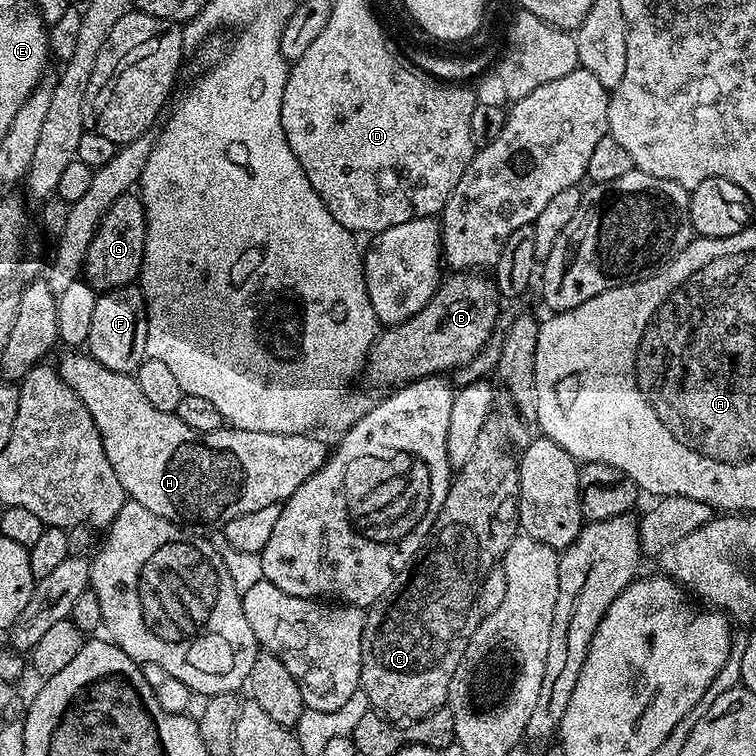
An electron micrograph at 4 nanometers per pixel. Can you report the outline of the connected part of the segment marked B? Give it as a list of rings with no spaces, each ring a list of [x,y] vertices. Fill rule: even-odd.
[[[458,270],[448,275],[443,277],[440,287],[432,295],[430,302],[426,302],[426,306],[422,306],[418,314],[414,314],[401,324],[385,327],[377,335],[366,361],[366,376],[368,372],[370,383],[387,389],[389,386],[410,384],[413,380],[421,380],[423,376],[451,373],[471,362],[497,331],[496,319],[500,316],[502,297],[497,292],[495,283],[489,277],[488,280],[484,277],[487,275],[476,270]]]

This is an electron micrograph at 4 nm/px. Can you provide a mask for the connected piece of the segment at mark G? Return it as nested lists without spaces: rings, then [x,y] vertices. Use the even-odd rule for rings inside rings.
[[[139,195],[120,196],[110,206],[94,234],[94,242],[88,247],[88,257],[84,260],[83,275],[97,293],[103,294],[113,288],[127,288],[139,277],[144,247],[146,246],[146,226],[144,201]]]

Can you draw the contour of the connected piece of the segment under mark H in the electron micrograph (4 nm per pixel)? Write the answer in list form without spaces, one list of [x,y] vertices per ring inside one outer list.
[[[68,350],[65,353],[58,363],[60,377],[90,410],[94,426],[98,426],[106,458],[110,458],[110,466],[114,466],[114,474],[118,474],[118,482],[122,482],[125,493],[146,506],[146,510],[154,510],[154,514],[177,524],[179,528],[212,534],[223,530],[226,522],[230,522],[230,518],[238,518],[238,514],[250,514],[250,510],[262,510],[262,506],[280,504],[288,500],[290,494],[294,494],[294,490],[306,482],[306,478],[317,472],[330,455],[329,449],[324,449],[323,442],[315,440],[312,434],[283,436],[231,426],[213,432],[190,430],[190,426],[186,426],[186,422],[178,419],[174,412],[157,410],[142,395],[135,375],[106,370],[102,362],[84,350]]]

